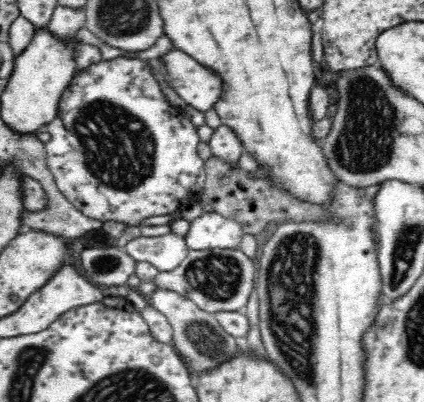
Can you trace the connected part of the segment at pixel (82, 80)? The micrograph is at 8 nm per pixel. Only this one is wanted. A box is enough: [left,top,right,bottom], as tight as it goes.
[45,55,206,226]

